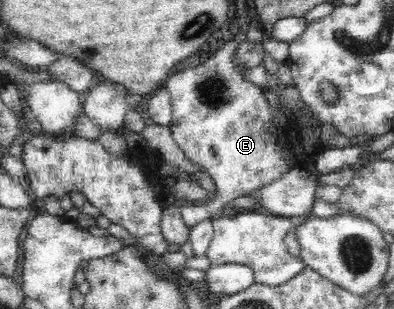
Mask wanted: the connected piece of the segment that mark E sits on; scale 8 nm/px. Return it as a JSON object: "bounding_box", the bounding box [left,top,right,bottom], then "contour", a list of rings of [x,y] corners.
{"bounding_box":[165,31,297,229],"contour":[[[246,31],[222,43],[222,47],[204,65],[182,69],[165,82],[170,93],[173,115],[168,128],[184,152],[186,160],[195,163],[213,180],[216,190],[206,202],[180,203],[182,221],[188,229],[210,220],[210,207],[216,211],[236,197],[257,194],[261,187],[280,179],[297,165],[297,157],[286,154],[274,126],[274,113],[260,86],[246,80],[246,71],[236,62],[238,45],[246,41]]]}

